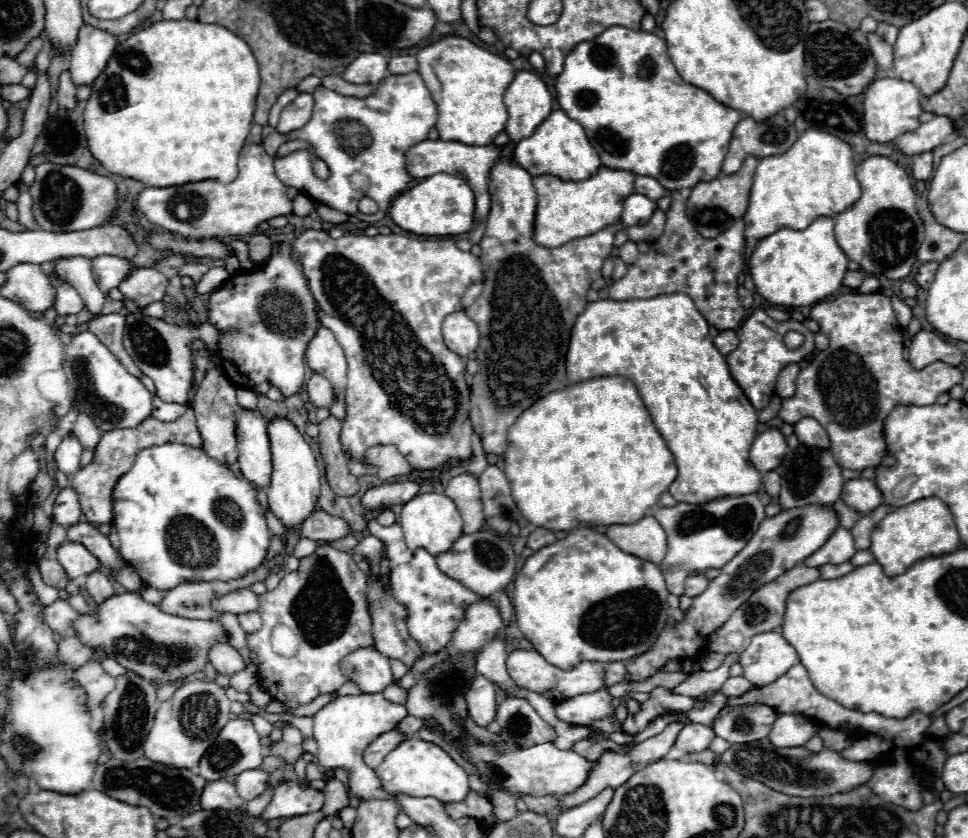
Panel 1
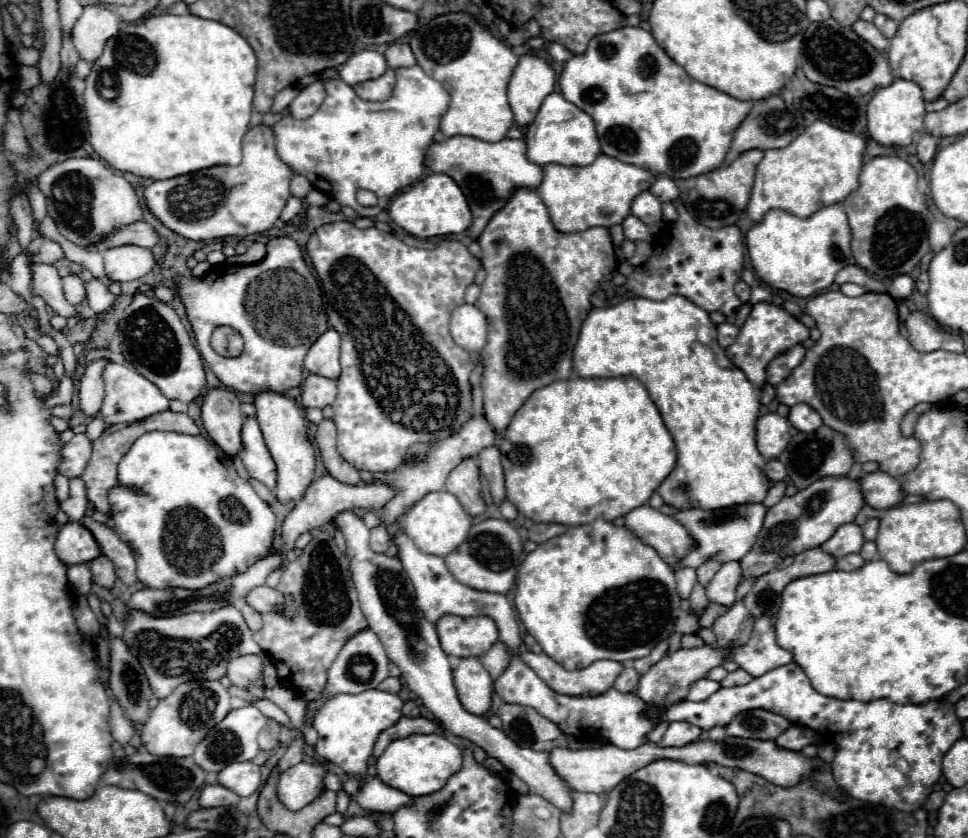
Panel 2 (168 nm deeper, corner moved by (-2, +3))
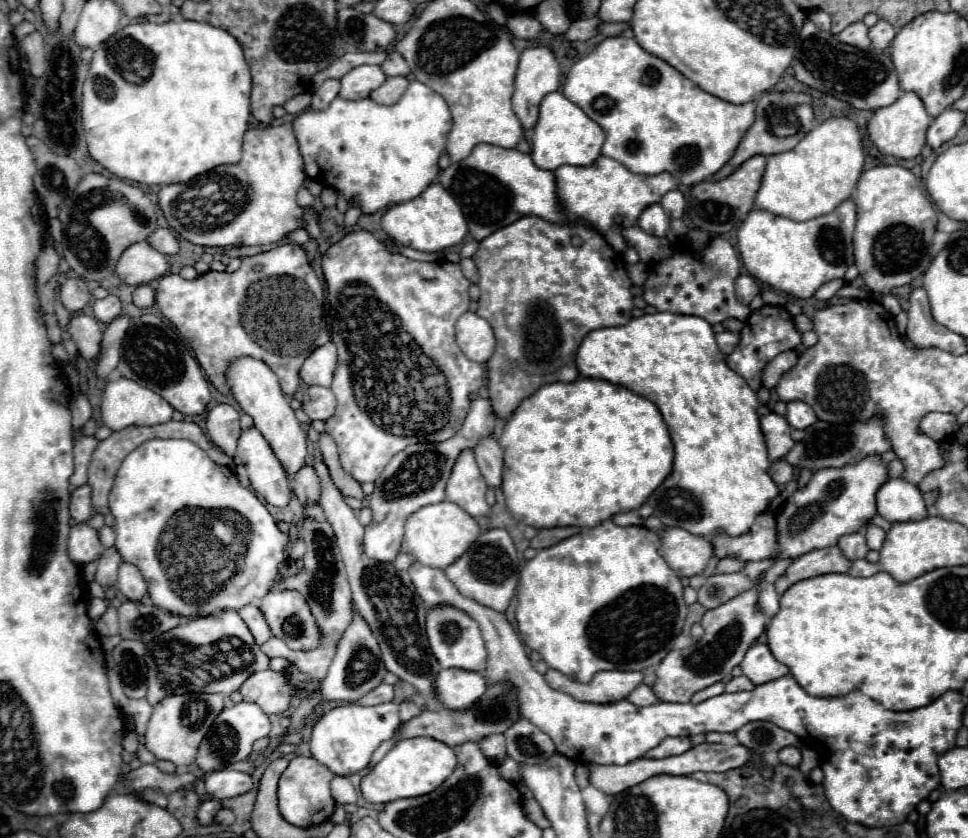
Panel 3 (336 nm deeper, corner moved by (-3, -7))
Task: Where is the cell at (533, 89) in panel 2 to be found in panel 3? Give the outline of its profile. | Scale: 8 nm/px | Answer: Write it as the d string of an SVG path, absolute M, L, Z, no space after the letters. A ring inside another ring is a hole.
M531 47L521 53L519 79L515 77L513 111L525 129L533 129L539 103L559 87L559 63L547 47Z

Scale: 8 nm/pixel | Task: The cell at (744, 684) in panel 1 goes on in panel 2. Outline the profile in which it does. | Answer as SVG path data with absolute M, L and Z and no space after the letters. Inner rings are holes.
M736 669L736 671L728 673L726 679L720 681L720 685L722 685L722 687L734 687L734 685L746 685L746 683L750 683L750 681L752 681L752 677L750 677L744 669Z

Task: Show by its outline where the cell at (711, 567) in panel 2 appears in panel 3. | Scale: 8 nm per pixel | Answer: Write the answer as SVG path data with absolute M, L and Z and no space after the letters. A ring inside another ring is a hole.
M725 557L725 559L721 559L721 561L717 563L715 573L735 573L735 571L739 571L743 565L745 565L745 563L743 563L743 561L739 561L739 559Z

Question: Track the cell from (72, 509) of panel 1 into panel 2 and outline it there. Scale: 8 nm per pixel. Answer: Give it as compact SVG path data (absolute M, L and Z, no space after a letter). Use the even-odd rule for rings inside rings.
M70 479L70 495L60 503L60 509L70 517L70 521L82 521L88 509L86 487L82 479Z

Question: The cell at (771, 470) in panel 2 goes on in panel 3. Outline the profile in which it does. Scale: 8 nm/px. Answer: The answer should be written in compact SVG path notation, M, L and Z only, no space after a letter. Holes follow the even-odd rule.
M779 459L779 461L773 461L773 463L771 463L769 475L771 475L771 479L773 479L777 485L785 485L785 483L789 483L789 481L793 479L793 467L791 467L787 461Z

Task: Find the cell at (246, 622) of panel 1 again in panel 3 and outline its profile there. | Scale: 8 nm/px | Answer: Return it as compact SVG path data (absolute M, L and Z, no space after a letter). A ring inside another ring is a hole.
M245 605L243 609L239 609L239 615L241 615L241 619L247 623L249 631L253 633L253 637L255 637L255 641L257 641L259 645L263 645L263 643L271 637L271 629L269 629L267 621L263 619L263 615L261 615L261 611L259 611L257 607Z

